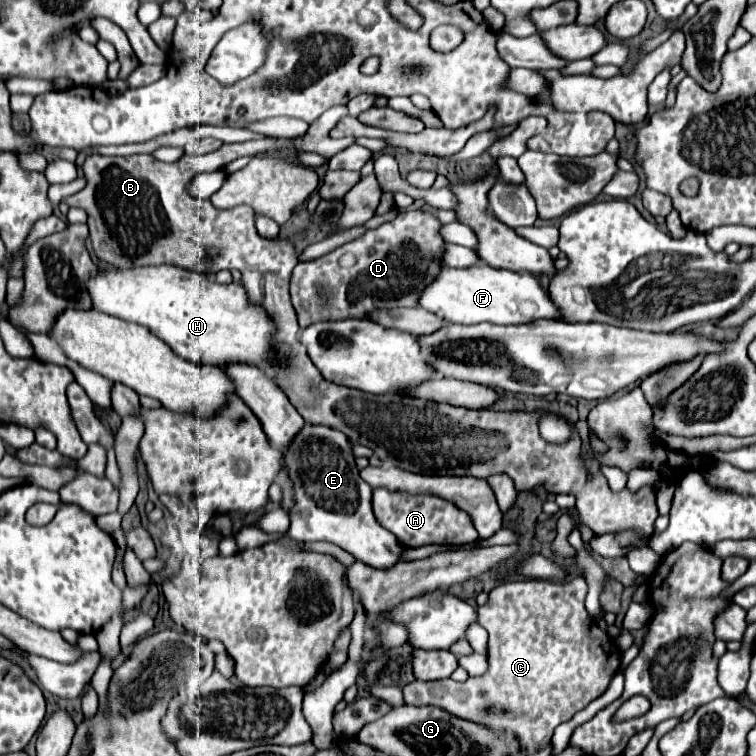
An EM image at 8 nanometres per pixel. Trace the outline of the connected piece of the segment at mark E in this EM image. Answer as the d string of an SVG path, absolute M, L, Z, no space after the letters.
M305 424L283 452L285 472L293 482L295 504L289 510L291 528L284 537L299 542L325 540L351 552L373 568L387 568L399 562L403 546L395 534L377 524L371 510L371 486L361 480L351 452L349 438L329 426Z

